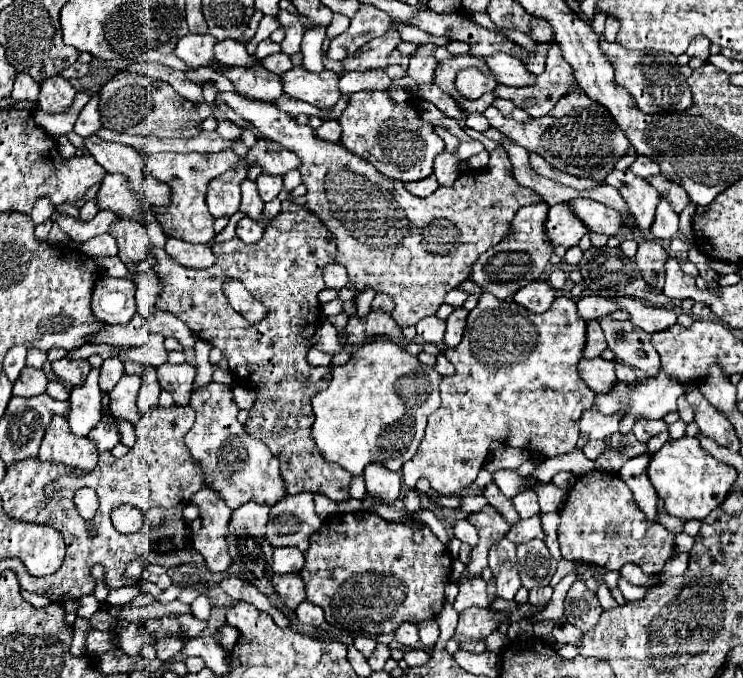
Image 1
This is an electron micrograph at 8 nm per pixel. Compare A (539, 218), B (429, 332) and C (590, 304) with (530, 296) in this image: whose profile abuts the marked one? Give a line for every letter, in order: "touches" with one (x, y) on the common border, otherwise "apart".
A: touches (526, 284)
B: apart
C: apart

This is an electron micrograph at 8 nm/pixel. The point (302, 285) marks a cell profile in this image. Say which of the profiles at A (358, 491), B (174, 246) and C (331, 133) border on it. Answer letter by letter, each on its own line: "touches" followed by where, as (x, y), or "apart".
A: touches (348, 488)
B: touches (189, 267)
C: apart

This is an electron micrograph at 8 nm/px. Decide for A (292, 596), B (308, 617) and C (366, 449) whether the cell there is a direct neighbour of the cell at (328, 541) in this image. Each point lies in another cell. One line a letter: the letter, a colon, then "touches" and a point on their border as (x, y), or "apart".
A: touches (304, 584)
B: touches (317, 605)
C: apart

